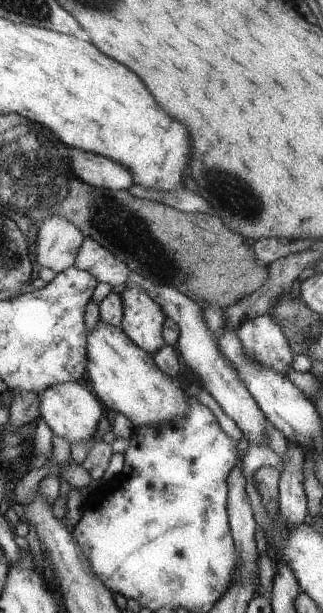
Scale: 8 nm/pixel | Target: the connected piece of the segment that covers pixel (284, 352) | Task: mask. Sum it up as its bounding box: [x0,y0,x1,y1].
[236,314,294,374]

